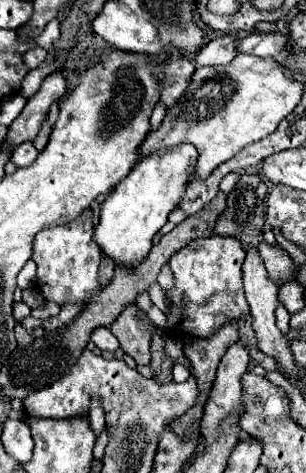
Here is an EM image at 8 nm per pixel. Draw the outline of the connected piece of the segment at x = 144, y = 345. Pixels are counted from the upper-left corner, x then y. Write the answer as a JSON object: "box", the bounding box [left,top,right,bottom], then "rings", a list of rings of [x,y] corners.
{"box":[110,304,150,364],"rings":[[[134,304],[122,310],[110,330],[118,338],[120,348],[130,354],[136,364],[150,364],[150,330],[138,318],[138,308]]]}

